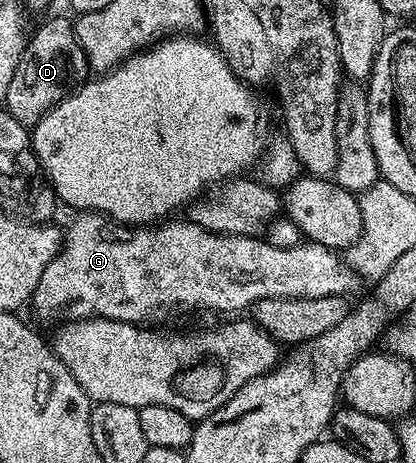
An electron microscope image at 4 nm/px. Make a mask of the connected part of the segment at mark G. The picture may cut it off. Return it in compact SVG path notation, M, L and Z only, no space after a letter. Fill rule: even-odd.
M80 212L64 230L64 244L54 260L46 264L46 272L42 272L42 280L38 280L38 288L33 292L30 306L33 306L44 318L62 318L61 320L81 320L84 318L109 318L119 322L143 323L143 318L151 316L155 310L168 310L171 306L193 306L196 310L240 310L252 307L259 298L317 298L318 296L351 295L352 284L357 280L357 275L349 270L342 261L337 251L329 250L326 246L320 246L317 242L297 244L294 246L275 246L270 241L261 240L256 236L246 234L215 234L206 228L202 228L196 222L181 220L164 220L151 228L140 228L134 233L133 227L127 224L113 222L111 218L95 212Z

